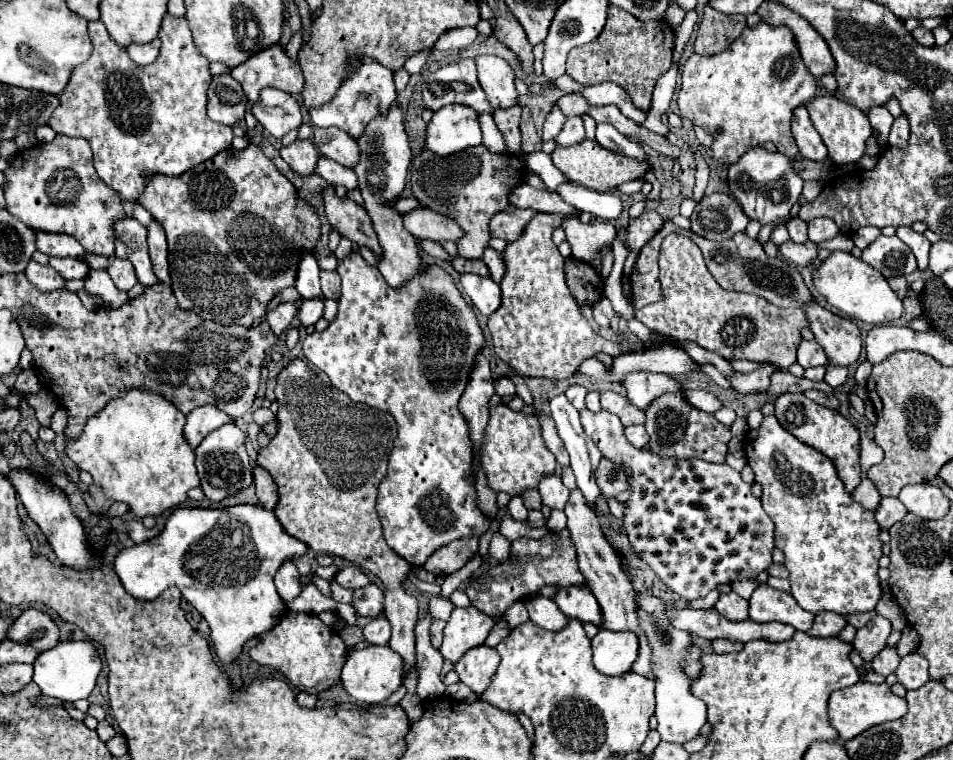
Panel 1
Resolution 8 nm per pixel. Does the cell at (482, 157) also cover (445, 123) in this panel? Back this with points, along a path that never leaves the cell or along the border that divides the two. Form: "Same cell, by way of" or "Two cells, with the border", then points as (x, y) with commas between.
Two cells, with the border (423, 149), (429, 150), (437, 157), (445, 158), (455, 155), (456, 152), (464, 151), (466, 148), (479, 146), (482, 143)

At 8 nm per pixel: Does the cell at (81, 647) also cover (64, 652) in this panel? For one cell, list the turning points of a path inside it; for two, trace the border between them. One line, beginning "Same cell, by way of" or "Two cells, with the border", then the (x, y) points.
Same cell, by way of (72, 652)

